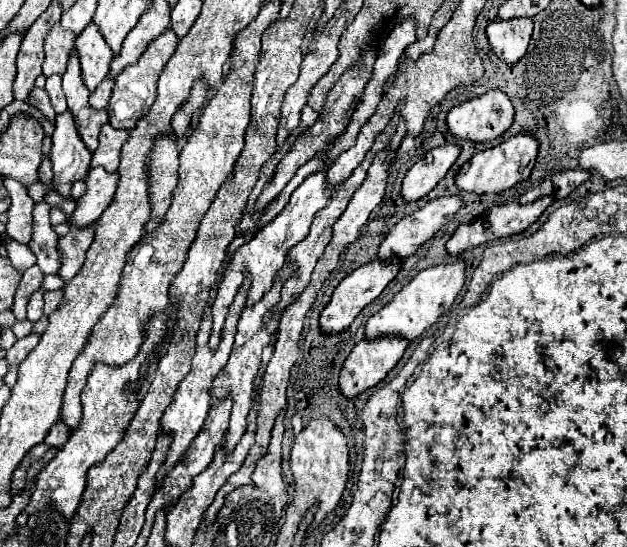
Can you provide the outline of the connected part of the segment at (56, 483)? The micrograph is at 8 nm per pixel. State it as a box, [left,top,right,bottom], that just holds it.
[17,313,167,525]

